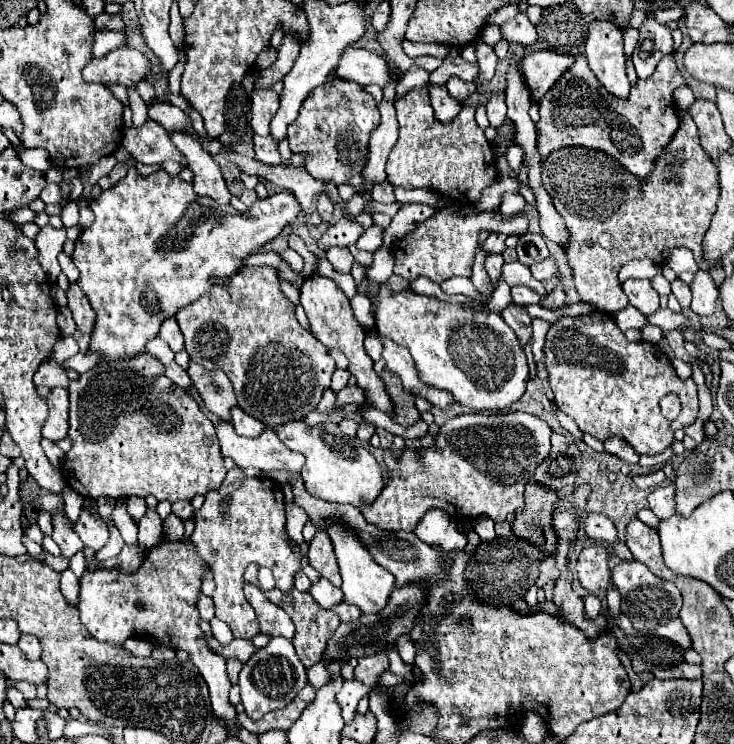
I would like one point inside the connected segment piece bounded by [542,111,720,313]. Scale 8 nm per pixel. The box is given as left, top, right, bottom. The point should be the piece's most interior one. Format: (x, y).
(613, 218)

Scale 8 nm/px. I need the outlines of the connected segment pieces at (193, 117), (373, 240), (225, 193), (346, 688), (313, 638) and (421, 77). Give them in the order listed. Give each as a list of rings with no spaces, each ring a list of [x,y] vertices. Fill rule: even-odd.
[[[190,107],[190,109],[186,111],[186,115],[190,117],[190,121],[192,121],[192,127],[198,131],[198,135],[202,135],[204,139],[212,139],[212,137],[206,133],[206,129],[204,129],[204,123],[202,123],[202,117],[198,115],[198,111],[194,113],[194,111],[192,111],[192,107]]]
[[[374,225],[366,229],[366,233],[356,241],[356,245],[368,253],[374,253],[380,243],[382,243],[382,227],[374,227]]]
[[[168,131],[172,143],[184,155],[186,167],[194,173],[192,185],[198,195],[208,195],[218,203],[230,203],[230,191],[226,189],[220,167],[212,159],[208,151],[196,141],[194,135],[186,135],[184,131]]]
[[[350,679],[350,681],[344,681],[340,693],[336,695],[336,701],[340,703],[342,707],[342,717],[346,723],[350,723],[354,719],[354,713],[356,713],[356,707],[358,707],[358,701],[370,693],[370,687],[358,683],[356,679]]]
[[[280,589],[264,591],[264,595],[266,595],[272,603],[280,605],[280,607],[290,615],[290,619],[292,619],[292,623],[294,623],[294,627],[296,627],[296,635],[294,635],[294,639],[292,639],[292,645],[294,645],[294,649],[296,649],[296,655],[298,655],[300,661],[304,663],[304,667],[308,669],[308,667],[320,663],[320,661],[322,661],[322,651],[326,649],[326,641],[330,639],[330,635],[332,635],[332,633],[336,631],[336,627],[340,625],[338,615],[336,615],[334,611],[330,611],[330,609],[320,607],[310,593],[300,593],[300,591],[296,591],[296,589],[294,589],[294,593],[292,593],[292,597],[290,597],[290,595],[284,595]]]
[[[410,67],[402,79],[402,83],[398,85],[398,93],[404,93],[408,91],[410,87],[426,87],[428,85],[428,71],[422,69],[422,67]]]

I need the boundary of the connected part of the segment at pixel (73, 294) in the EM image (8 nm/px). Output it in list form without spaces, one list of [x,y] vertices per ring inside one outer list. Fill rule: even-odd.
[[[70,283],[66,295],[68,295],[68,309],[74,315],[78,331],[80,333],[90,333],[92,327],[94,327],[94,321],[96,321],[96,315],[94,315],[94,309],[92,309],[90,301],[86,299],[86,295],[80,291],[80,287],[76,283]]]

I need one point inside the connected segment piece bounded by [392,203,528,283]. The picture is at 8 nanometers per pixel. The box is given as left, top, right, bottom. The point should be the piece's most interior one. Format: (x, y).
(443, 246)

